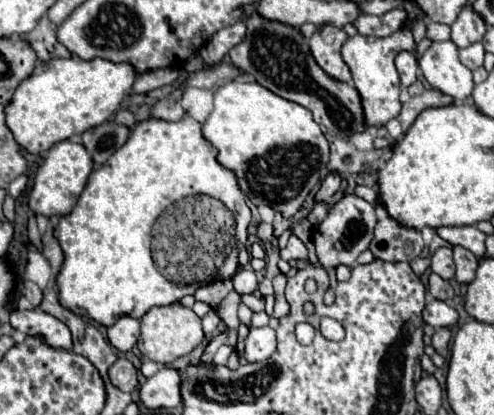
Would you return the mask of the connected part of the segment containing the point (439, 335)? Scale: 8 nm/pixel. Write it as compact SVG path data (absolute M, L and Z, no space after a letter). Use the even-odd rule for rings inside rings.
M436 329L434 337L432 337L432 347L436 349L436 353L440 353L442 357L448 355L448 345L450 345L450 329Z

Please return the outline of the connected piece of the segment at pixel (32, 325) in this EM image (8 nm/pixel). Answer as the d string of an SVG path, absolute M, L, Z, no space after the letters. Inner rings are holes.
M26 309L26 311L12 311L10 325L16 331L22 331L30 337L42 337L54 349L70 349L70 329L56 317L44 313L42 309Z

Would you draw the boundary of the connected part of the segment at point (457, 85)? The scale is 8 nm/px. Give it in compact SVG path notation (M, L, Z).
M452 41L432 43L420 59L420 69L434 89L458 101L464 101L472 93L472 71L460 63L458 47Z

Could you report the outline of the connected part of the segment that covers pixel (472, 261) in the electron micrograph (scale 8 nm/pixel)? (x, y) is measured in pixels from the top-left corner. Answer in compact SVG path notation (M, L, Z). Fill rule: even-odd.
M452 247L452 251L454 251L454 263L456 263L456 281L462 285L472 283L478 269L478 257L464 247Z

